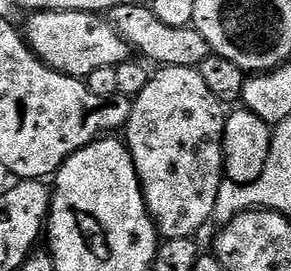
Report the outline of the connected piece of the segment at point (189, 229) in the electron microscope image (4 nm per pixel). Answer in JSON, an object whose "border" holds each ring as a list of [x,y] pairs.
{"border":[[[169,65],[157,68],[151,74],[146,83],[146,87],[142,87],[142,91],[135,97],[132,102],[132,114],[127,125],[122,130],[123,140],[128,146],[130,155],[134,159],[134,167],[136,174],[140,180],[140,186],[144,192],[144,202],[148,208],[148,214],[152,216],[152,221],[156,224],[157,234],[163,240],[170,239],[186,239],[187,237],[195,238],[196,232],[203,227],[209,220],[213,220],[216,204],[218,203],[218,191],[220,190],[220,182],[225,180],[224,175],[224,119],[226,116],[225,106],[216,98],[214,91],[210,91],[210,87],[206,87],[206,82],[202,80],[199,68],[191,69],[190,67],[170,67]]]}

